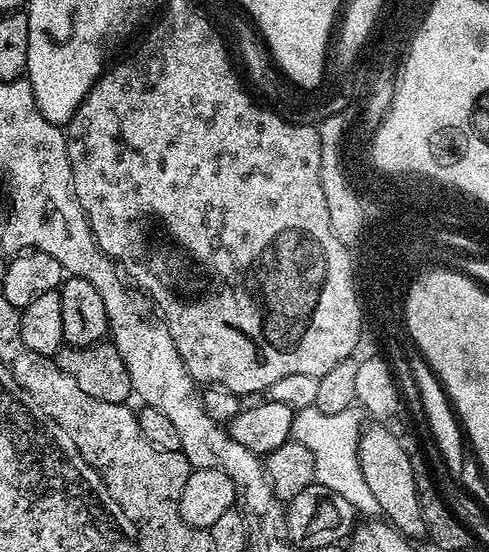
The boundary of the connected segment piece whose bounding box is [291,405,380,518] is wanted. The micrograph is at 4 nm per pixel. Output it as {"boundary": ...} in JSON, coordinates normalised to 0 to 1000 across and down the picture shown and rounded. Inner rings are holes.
{"boundary":[[[644,734],[611,739],[597,755],[595,795],[626,808],[642,822],[644,871],[716,909],[730,929],[757,938],[777,920],[746,873],[738,841],[730,830],[730,808],[736,804],[740,781],[736,754],[740,755],[738,745],[726,737],[675,752],[658,750]]]}

